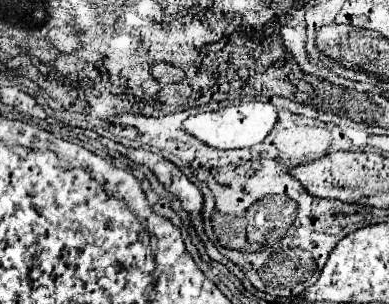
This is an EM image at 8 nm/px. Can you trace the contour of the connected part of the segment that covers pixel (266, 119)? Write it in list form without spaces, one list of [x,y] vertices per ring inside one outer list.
[[[241,103],[241,105],[229,105],[219,111],[211,113],[199,113],[193,117],[187,117],[181,125],[181,129],[201,143],[213,147],[213,149],[243,149],[253,147],[261,143],[277,123],[277,109],[271,103]]]

